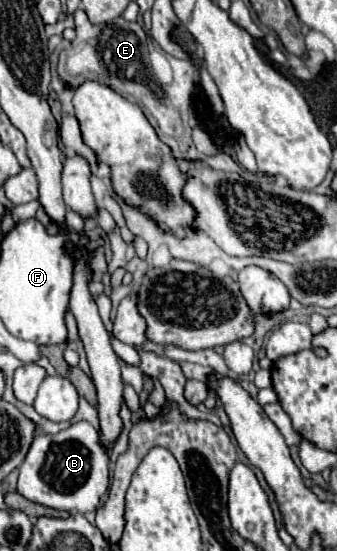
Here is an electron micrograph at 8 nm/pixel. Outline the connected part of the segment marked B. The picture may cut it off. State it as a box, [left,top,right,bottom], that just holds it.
[18,421,108,513]

